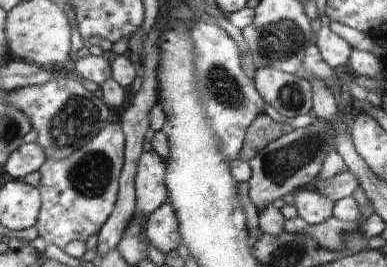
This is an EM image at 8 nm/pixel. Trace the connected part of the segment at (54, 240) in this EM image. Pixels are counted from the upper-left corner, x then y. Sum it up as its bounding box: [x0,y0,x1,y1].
[35,123,126,248]

